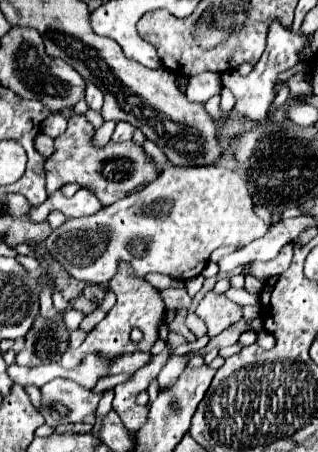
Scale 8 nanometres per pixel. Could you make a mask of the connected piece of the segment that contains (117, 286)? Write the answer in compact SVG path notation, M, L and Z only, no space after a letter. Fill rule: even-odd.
M120 262L118 264L118 272L108 282L108 286L116 294L116 304L106 314L106 318L96 328L92 328L88 332L88 336L82 342L80 348L68 350L62 356L62 360L60 360L62 368L72 370L72 368L80 366L82 360L90 352L102 354L102 356L106 356L110 360L114 360L118 356L124 356L124 354L132 354L132 352L150 352L154 342L158 340L158 316L166 316L166 306L164 306L164 300L160 298L160 292L150 282L146 282L142 276L136 276L134 268L128 262ZM134 328L140 328L144 332L144 340L140 344L132 344L132 340L130 340L130 332Z

